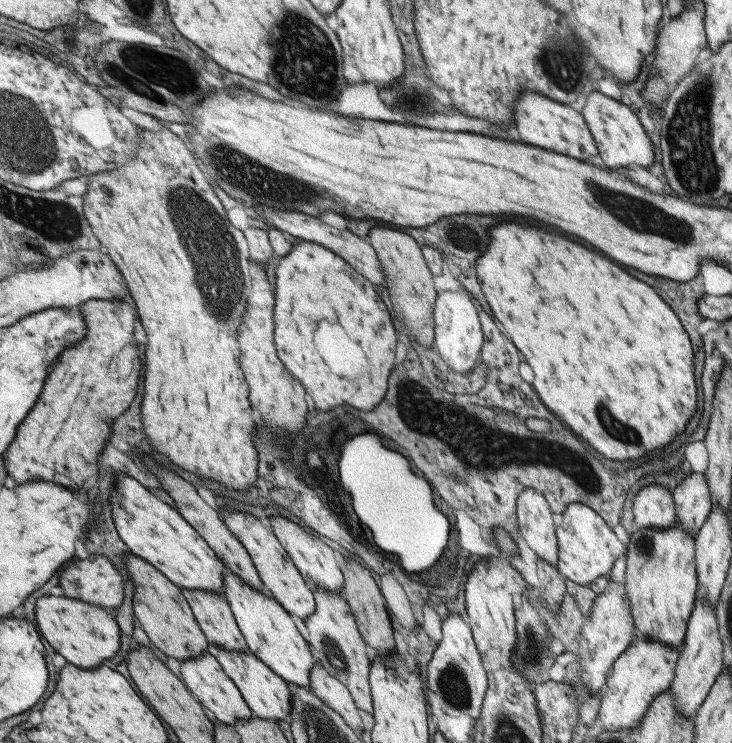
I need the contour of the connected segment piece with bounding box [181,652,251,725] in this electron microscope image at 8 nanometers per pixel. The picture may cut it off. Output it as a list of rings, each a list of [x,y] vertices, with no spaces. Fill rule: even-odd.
[[[205,652],[198,659],[181,662],[181,675],[183,675],[184,683],[191,689],[191,692],[209,712],[213,713],[216,720],[220,720],[226,725],[233,725],[236,720],[245,720],[251,717],[251,711],[245,706],[245,698],[241,696],[239,689],[223,671],[217,658],[209,652]]]

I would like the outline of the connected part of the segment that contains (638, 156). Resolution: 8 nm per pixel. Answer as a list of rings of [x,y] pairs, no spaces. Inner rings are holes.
[[[597,91],[587,95],[586,103],[579,111],[586,121],[589,132],[595,132],[595,140],[599,142],[599,156],[605,162],[605,166],[609,166],[609,168],[627,166],[627,164],[649,166],[653,162],[653,146],[628,105]]]

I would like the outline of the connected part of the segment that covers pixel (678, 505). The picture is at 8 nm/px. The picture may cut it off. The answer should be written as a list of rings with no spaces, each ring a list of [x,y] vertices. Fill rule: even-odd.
[[[689,473],[671,491],[679,528],[694,536],[713,510],[713,499],[704,474]]]

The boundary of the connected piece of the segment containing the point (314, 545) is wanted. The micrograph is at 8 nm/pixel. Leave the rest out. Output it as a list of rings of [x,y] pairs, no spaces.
[[[277,516],[269,518],[269,525],[271,525],[271,533],[278,538],[283,548],[286,549],[286,553],[296,566],[296,570],[303,582],[305,582],[305,585],[341,594],[342,586],[345,583],[345,576],[341,576],[336,558],[333,558],[333,550],[329,546],[325,546],[319,538],[311,536],[309,532],[305,532],[301,526],[293,524],[287,518],[281,518],[281,516],[279,518]]]

